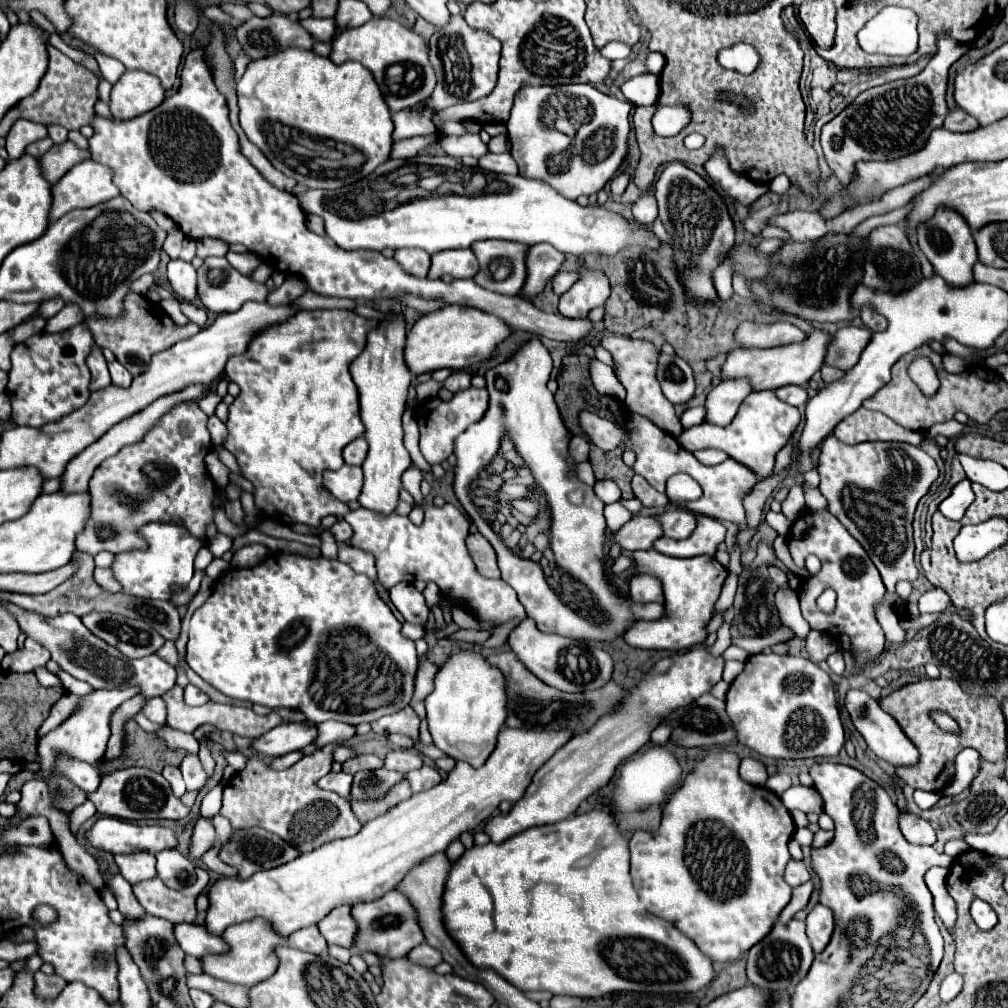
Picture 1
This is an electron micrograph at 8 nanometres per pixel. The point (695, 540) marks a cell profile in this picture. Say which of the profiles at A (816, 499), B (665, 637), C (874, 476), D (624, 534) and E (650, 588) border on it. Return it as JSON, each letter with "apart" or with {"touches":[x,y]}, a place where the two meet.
{"A":"apart","B":{"touches":[679,557]},"C":"apart","D":{"touches":[655,540]},"E":"apart"}

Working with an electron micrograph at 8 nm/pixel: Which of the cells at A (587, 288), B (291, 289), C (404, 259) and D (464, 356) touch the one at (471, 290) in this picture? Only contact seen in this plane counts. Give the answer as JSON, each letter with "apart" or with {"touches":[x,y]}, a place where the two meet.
{"A":{"touches":[569,317]},"B":{"touches":[298,276]},"C":{"touches":[405,270]},"D":{"touches":[480,310]}}

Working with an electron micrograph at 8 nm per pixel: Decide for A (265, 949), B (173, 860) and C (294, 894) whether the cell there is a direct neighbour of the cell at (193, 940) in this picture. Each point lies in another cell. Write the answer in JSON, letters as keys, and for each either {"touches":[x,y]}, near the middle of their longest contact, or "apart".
{"A":{"touches":[217,952]},"B":"apart","C":{"touches":[210,933]}}

